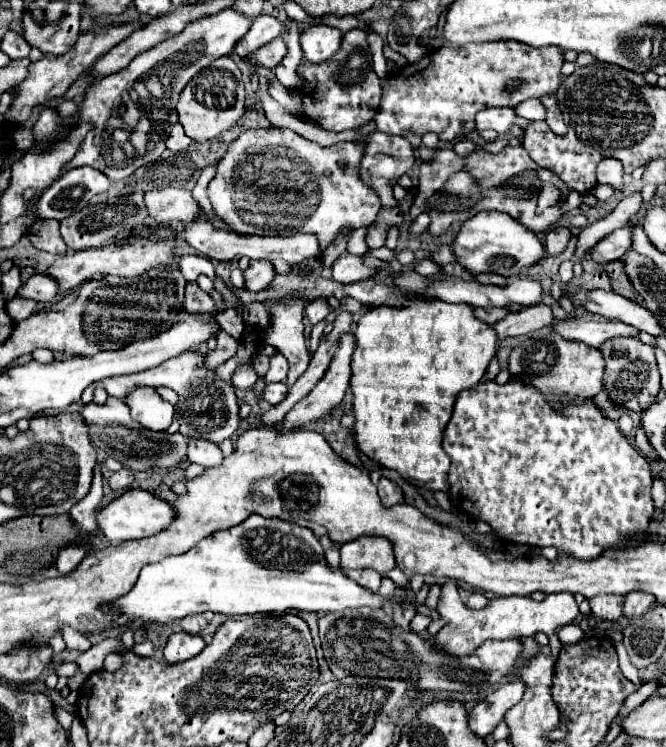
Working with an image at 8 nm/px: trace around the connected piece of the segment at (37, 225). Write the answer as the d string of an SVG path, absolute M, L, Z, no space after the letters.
M35 221L29 229L29 241L33 247L53 255L65 255L67 251L67 245L59 235L59 221Z

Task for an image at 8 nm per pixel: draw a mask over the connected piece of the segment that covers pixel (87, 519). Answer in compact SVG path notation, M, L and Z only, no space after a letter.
M101 465L95 467L95 475L93 475L93 485L91 491L87 493L85 499L81 499L71 511L69 517L71 521L75 521L75 527L79 529L79 533L83 533L83 541L87 541L87 537L91 537L91 533L97 533L97 511L101 507L101 499L103 499L103 475L101 475Z

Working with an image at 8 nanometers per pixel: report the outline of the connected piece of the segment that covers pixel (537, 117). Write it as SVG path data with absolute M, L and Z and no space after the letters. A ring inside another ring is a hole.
M527 99L513 109L515 109L517 117L523 117L527 121L543 121L545 119L545 109L543 109L541 101L535 101L535 99Z

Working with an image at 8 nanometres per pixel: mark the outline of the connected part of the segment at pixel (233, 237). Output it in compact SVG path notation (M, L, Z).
M195 221L195 223L185 223L183 225L183 239L197 249L201 255L215 259L215 261L233 261L235 257L249 257L249 259L277 259L281 257L289 265L301 265L303 261L311 261L319 257L319 243L315 235L307 233L295 233L291 237L259 237L259 235L241 235L231 229L217 231L211 227L211 223Z

